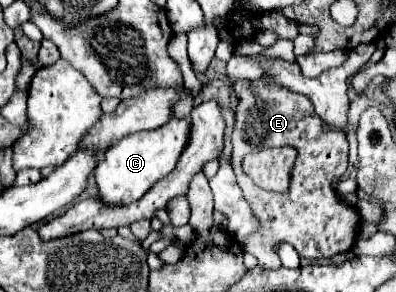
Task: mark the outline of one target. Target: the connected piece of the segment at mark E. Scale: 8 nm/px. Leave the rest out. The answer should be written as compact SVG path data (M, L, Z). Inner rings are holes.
M237 80L233 88L239 96L239 106L233 130L231 164L245 200L249 202L253 214L261 220L259 236L247 236L241 240L243 250L253 254L259 260L259 266L267 269L281 266L273 250L275 242L279 240L289 242L303 258L331 258L339 252L347 252L357 238L359 216L355 208L347 206L335 196L333 188L347 170L345 134L325 128L307 96L265 82L249 80ZM273 146L293 146L299 152L291 171L289 190L283 194L267 192L255 186L255 182L241 170L243 156L253 150L265 150Z

